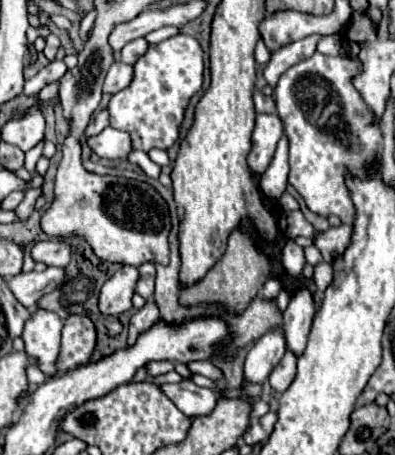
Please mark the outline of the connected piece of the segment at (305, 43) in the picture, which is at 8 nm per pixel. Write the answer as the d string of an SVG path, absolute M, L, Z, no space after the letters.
M310 35L310 37L304 37L300 41L294 41L290 45L282 47L282 49L274 51L268 67L264 69L264 79L268 81L268 85L274 89L278 79L282 77L282 73L286 73L292 65L296 65L296 63L308 59L310 55L314 55L320 39L322 39L322 35Z

